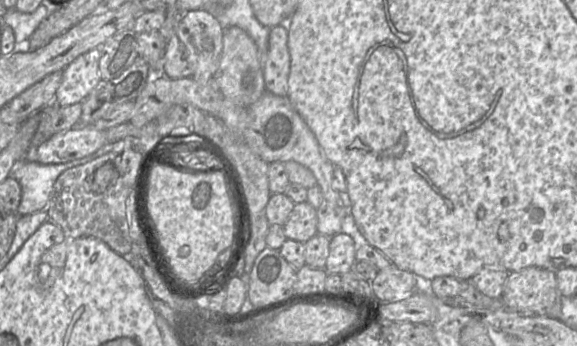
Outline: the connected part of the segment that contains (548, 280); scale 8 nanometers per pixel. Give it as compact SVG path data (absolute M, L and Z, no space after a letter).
M527 267L509 273L501 302L509 310L518 313L547 315L560 297L556 272Z

